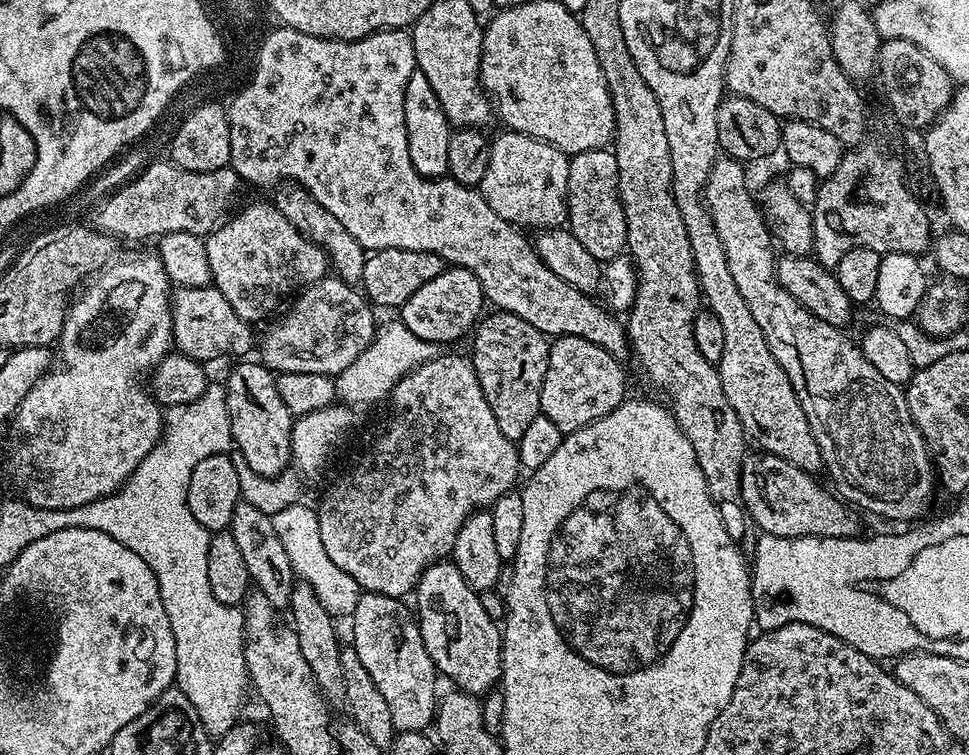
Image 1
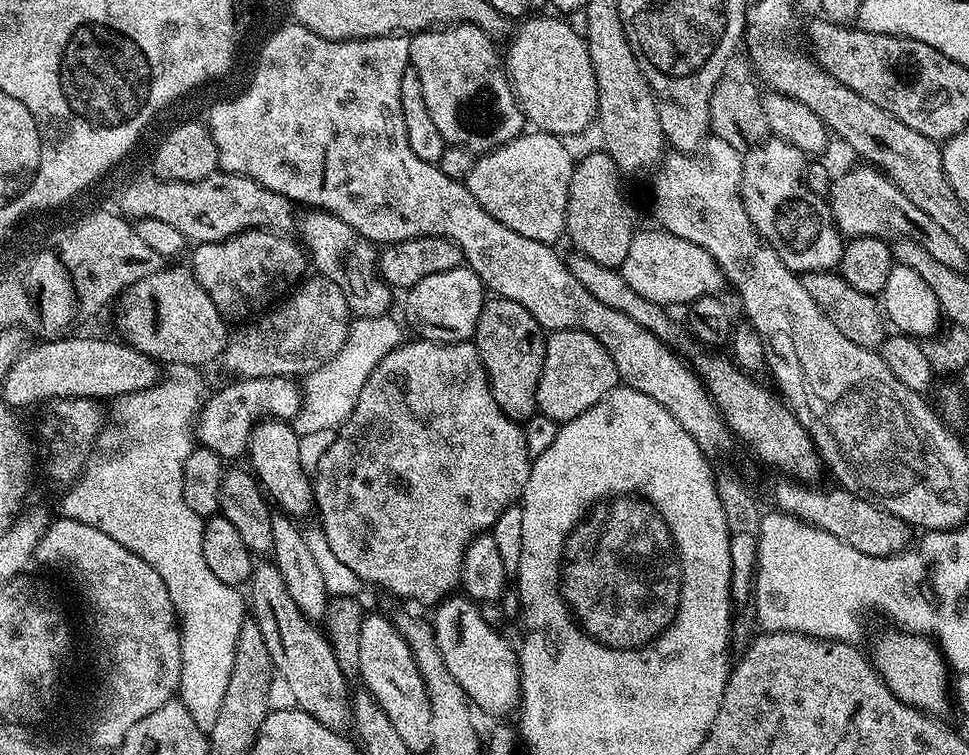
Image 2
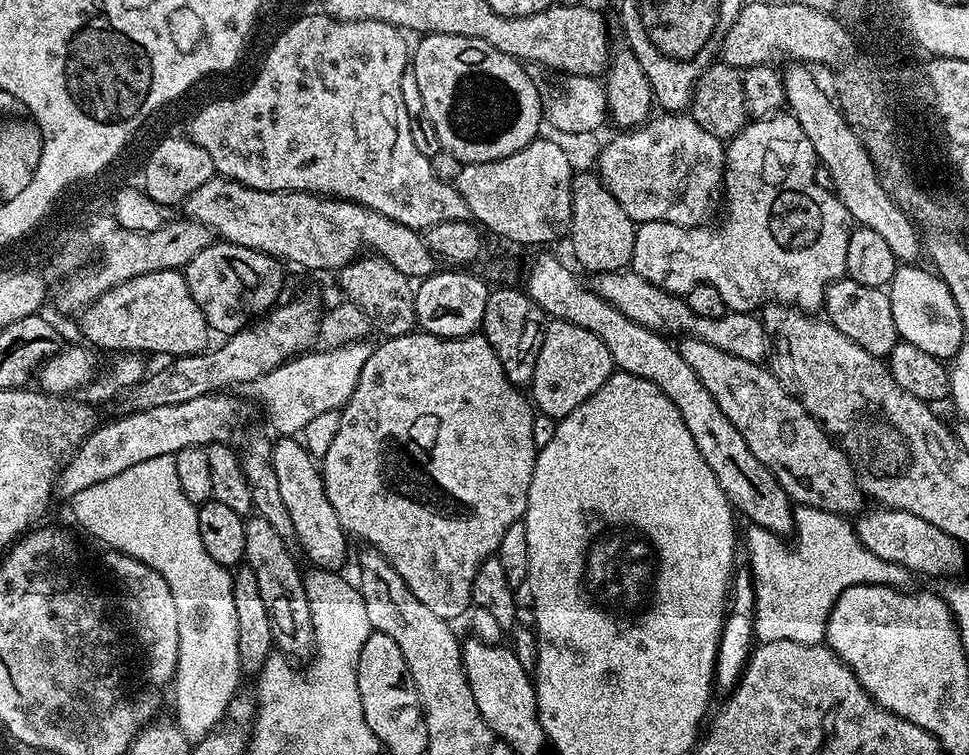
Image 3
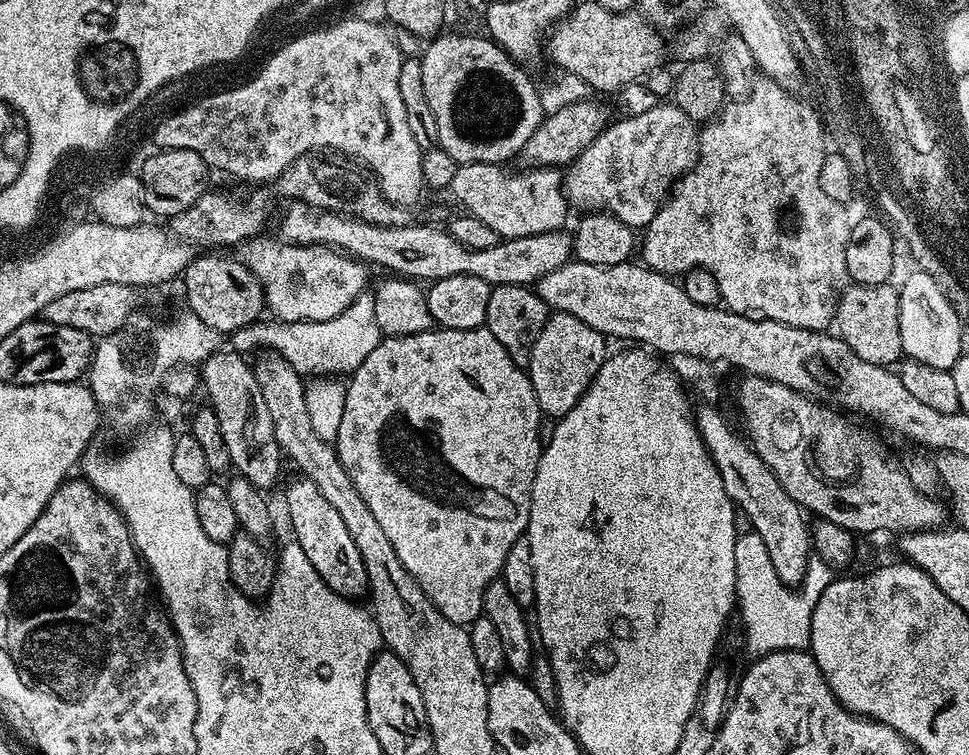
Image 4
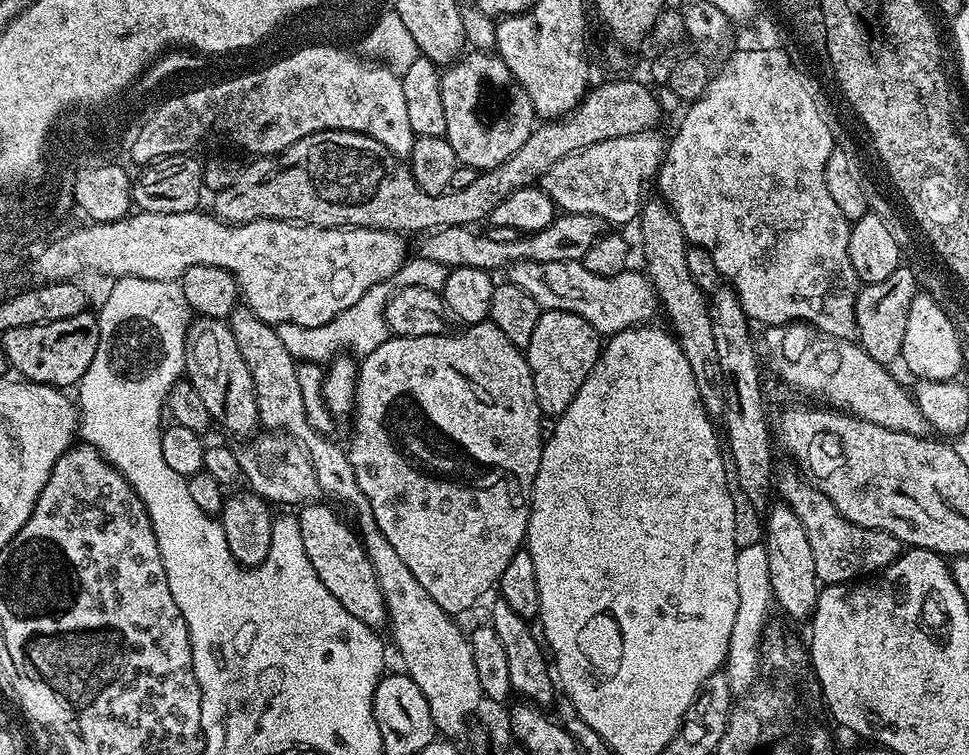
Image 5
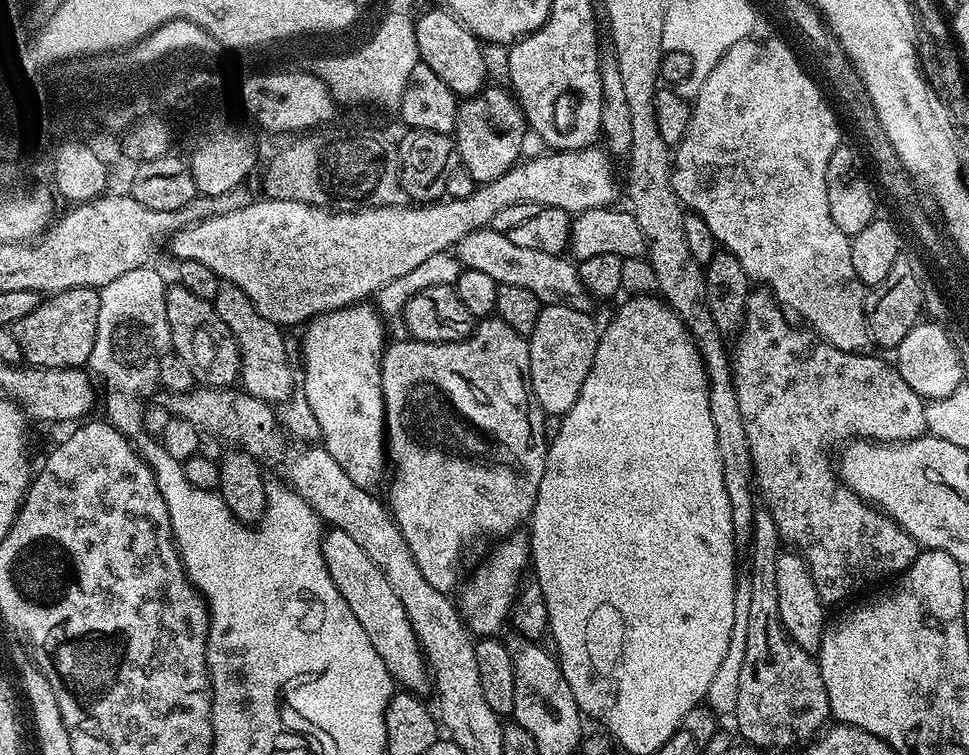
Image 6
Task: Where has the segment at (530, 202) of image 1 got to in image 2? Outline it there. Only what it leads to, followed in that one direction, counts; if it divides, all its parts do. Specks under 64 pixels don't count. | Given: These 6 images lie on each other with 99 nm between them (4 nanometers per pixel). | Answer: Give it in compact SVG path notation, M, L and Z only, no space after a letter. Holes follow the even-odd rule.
M528 130L492 152L477 155L467 186L478 198L478 206L502 226L510 226L522 238L555 245L568 230L568 195L574 159L565 141L548 132Z

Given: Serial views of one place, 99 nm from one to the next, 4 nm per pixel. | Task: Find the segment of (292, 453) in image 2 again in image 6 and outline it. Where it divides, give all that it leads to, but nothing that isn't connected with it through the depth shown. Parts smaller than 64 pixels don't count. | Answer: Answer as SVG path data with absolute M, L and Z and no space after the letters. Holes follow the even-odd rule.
M329 527L320 537L320 549L334 586L338 586L342 598L346 598L346 606L354 610L354 618L358 618L362 630L366 630L366 638L370 638L374 650L378 650L378 658L382 658L393 681L405 692L427 697L427 692L428 695L430 692L430 670L402 602L398 602L398 594L394 594L390 582L386 582L386 574L370 562L366 550L362 550L362 546L358 546L358 542L354 542L354 538L350 538L350 534L341 528Z

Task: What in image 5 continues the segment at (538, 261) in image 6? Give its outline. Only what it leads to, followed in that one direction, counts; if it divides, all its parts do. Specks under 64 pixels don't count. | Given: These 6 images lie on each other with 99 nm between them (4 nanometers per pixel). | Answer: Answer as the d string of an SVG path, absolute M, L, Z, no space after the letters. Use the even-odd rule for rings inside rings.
M519 260L508 265L506 280L507 283L526 290L526 294L530 294L530 298L534 298L534 302L538 302L541 309L549 312L562 310L570 314L578 314L578 318L586 318L586 322L590 322L590 326L594 326L594 330L599 332L601 337L607 338L617 336L620 332L625 332L627 328L639 328L647 325L651 321L648 319L655 314L656 310L658 312L656 288L652 285L652 281L643 271L632 271L625 270L613 276L603 276L586 270L584 263L578 260L563 260L562 262Z

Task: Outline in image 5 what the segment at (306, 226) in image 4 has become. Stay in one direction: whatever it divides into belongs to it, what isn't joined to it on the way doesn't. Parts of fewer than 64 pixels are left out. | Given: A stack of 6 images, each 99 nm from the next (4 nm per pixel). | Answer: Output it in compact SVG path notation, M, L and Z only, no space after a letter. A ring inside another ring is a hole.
M565 212L537 232L521 234L514 242L494 242L483 231L467 228L442 228L425 235L420 244L419 255L438 262L443 268L453 269L462 266L474 266L490 273L496 268L507 269L508 265L519 260L530 262L562 262L563 260L583 261L586 250L594 246L599 236L605 235L606 224L598 216Z

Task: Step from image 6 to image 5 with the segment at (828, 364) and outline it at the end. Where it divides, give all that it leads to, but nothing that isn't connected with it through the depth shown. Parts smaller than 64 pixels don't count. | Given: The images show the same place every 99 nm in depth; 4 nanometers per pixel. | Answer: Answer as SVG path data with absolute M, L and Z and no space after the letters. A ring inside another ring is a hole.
M789 466L781 476L779 473L775 477L774 488L779 499L788 504L794 514L798 514L798 522L802 522L802 527L806 529L810 551L814 554L816 579L821 585L846 584L871 577L889 568L899 558L902 545L898 538L873 528L863 528L838 514L834 502L830 502L830 498L819 492L812 481L795 467Z

